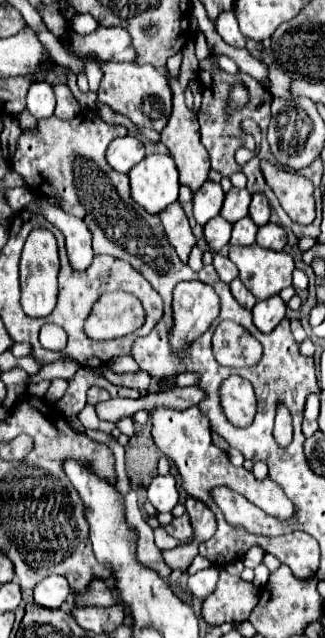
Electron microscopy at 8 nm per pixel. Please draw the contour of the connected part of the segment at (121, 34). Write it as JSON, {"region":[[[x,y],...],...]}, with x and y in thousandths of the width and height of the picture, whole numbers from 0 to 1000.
{"region":[[[305,42],[292,52],[255,55],[255,58],[225,58],[218,64],[206,64],[206,55],[200,55],[188,64],[194,64],[200,74],[225,77],[255,92],[274,92],[268,83],[292,83],[305,96],[409,96],[415,92],[415,77],[403,71],[403,55],[385,45],[366,45],[366,42]]]}

